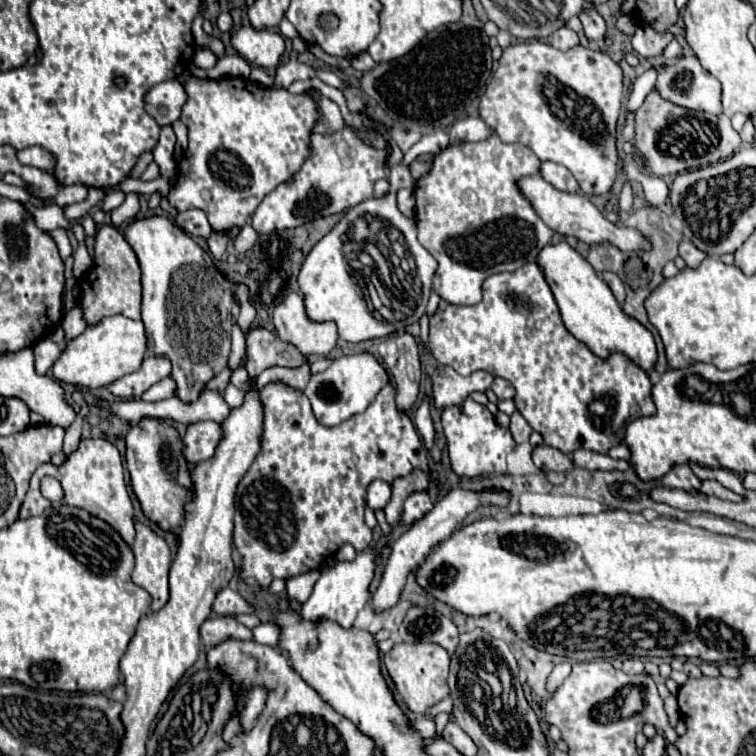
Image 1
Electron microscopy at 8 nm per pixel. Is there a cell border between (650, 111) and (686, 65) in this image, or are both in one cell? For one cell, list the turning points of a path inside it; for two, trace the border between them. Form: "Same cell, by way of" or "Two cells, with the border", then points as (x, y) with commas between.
Two cells, with the border (654, 89), (659, 92), (663, 100), (668, 100), (671, 104), (676, 104), (681, 106), (681, 108), (714, 115), (721, 115), (722, 113)

